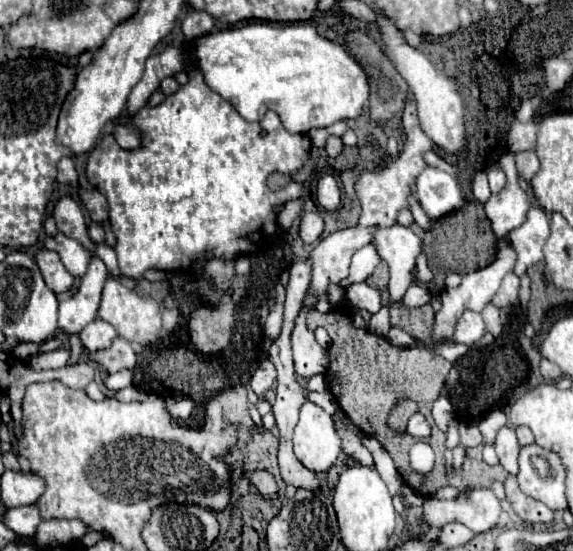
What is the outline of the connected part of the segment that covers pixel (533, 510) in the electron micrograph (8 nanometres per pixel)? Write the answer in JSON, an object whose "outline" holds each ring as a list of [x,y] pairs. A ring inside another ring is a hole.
{"outline":[[[509,474],[503,484],[505,484],[505,492],[507,492],[507,502],[511,504],[513,512],[519,518],[523,518],[525,522],[531,522],[531,524],[551,524],[553,522],[555,512],[549,510],[543,502],[537,502],[537,500],[529,498],[527,494],[523,494],[517,486],[515,476]]]}

